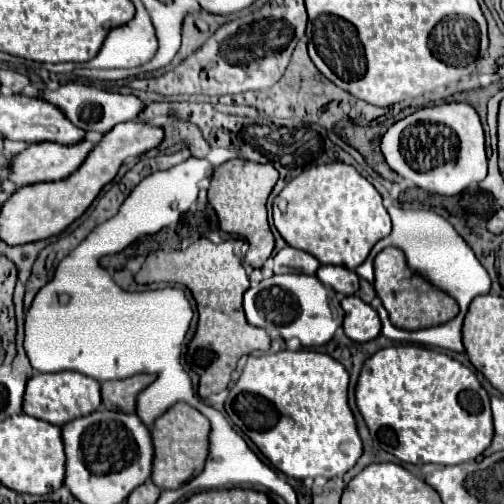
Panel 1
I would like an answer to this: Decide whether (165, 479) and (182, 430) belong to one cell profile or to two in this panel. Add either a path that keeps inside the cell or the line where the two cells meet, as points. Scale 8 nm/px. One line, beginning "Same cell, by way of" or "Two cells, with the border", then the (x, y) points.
Same cell, by way of (169, 456)

